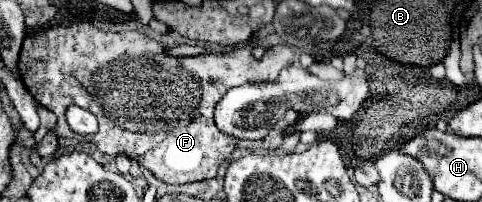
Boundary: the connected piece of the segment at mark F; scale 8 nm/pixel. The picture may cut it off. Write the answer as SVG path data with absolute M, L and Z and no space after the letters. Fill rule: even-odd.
M84 21L28 35L18 65L32 97L58 117L54 127L58 137L76 139L76 133L64 119L64 111L70 105L78 105L94 113L100 123L100 131L82 137L84 141L94 143L98 151L106 155L126 153L156 179L170 185L212 179L218 165L236 149L278 149L300 119L298 113L286 111L284 119L274 125L270 135L262 141L230 137L218 131L212 119L216 103L230 87L276 81L280 69L294 63L294 51L290 47L272 47L262 59L252 55L250 45L230 53L206 53L196 57L166 57L164 49L164 45L144 33L106 33Z

